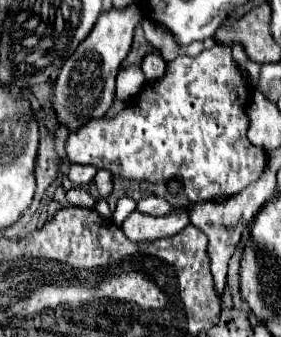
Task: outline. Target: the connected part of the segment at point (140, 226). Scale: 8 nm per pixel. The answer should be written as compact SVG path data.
M133 211L125 223L121 225L123 233L131 241L157 241L163 237L171 237L189 225L189 217L185 211L173 211L165 217L147 217L139 211Z

